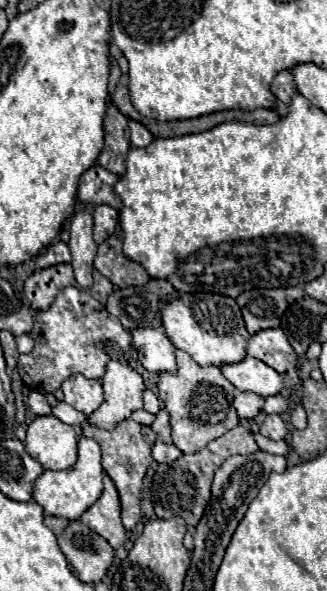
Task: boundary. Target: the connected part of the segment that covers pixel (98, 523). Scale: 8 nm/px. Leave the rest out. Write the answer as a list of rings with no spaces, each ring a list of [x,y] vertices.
[[[104,473],[104,491],[100,499],[82,513],[80,521],[88,525],[94,533],[102,535],[114,549],[124,545],[126,531],[120,521],[120,499],[118,499],[116,485],[106,473]]]

